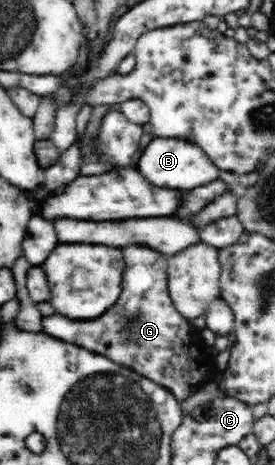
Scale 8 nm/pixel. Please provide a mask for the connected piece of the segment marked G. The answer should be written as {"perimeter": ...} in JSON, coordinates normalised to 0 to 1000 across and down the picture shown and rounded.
{"perimeter":[[[487,525],[451,531],[444,544],[458,557],[444,634],[385,677],[335,690],[262,690],[200,673],[142,684],[142,699],[160,720],[385,763],[415,781],[585,826],[662,867],[705,837],[778,817],[778,763],[764,766],[756,746],[709,725],[702,695],[633,660],[607,619],[611,551]]]}

